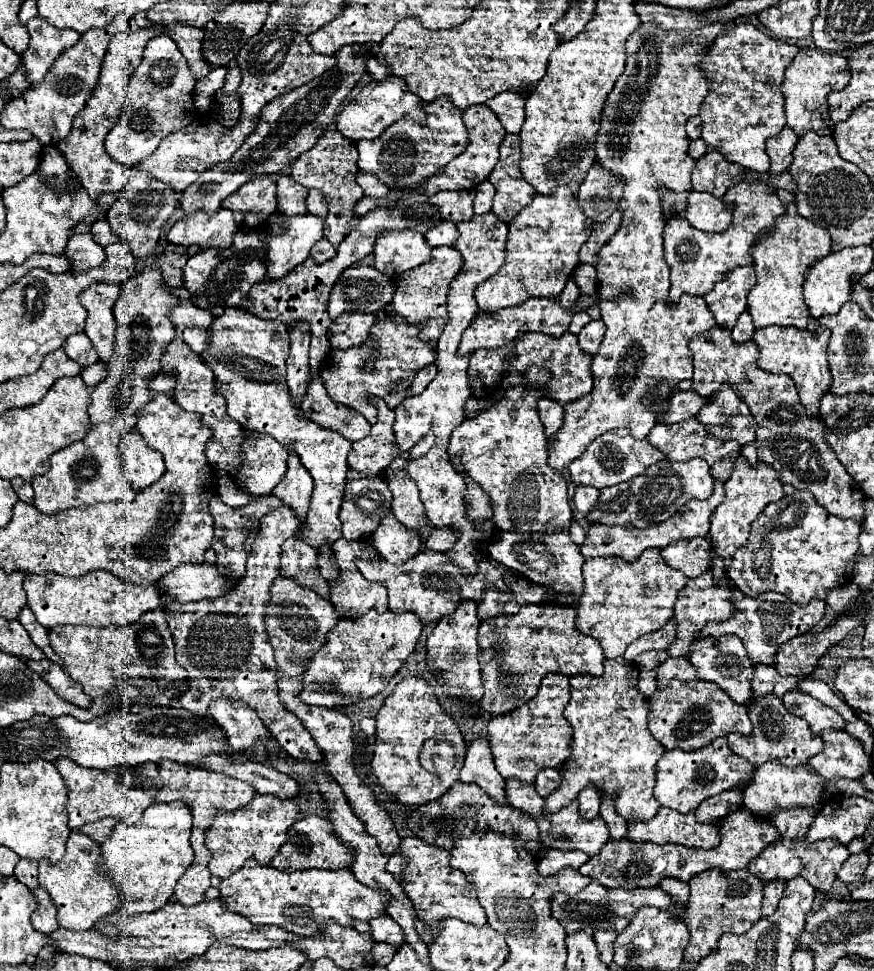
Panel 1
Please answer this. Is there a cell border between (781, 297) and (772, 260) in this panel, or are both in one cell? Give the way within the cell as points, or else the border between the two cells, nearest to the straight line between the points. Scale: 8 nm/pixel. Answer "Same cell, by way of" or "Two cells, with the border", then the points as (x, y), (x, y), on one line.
Same cell, by way of (775, 272)

